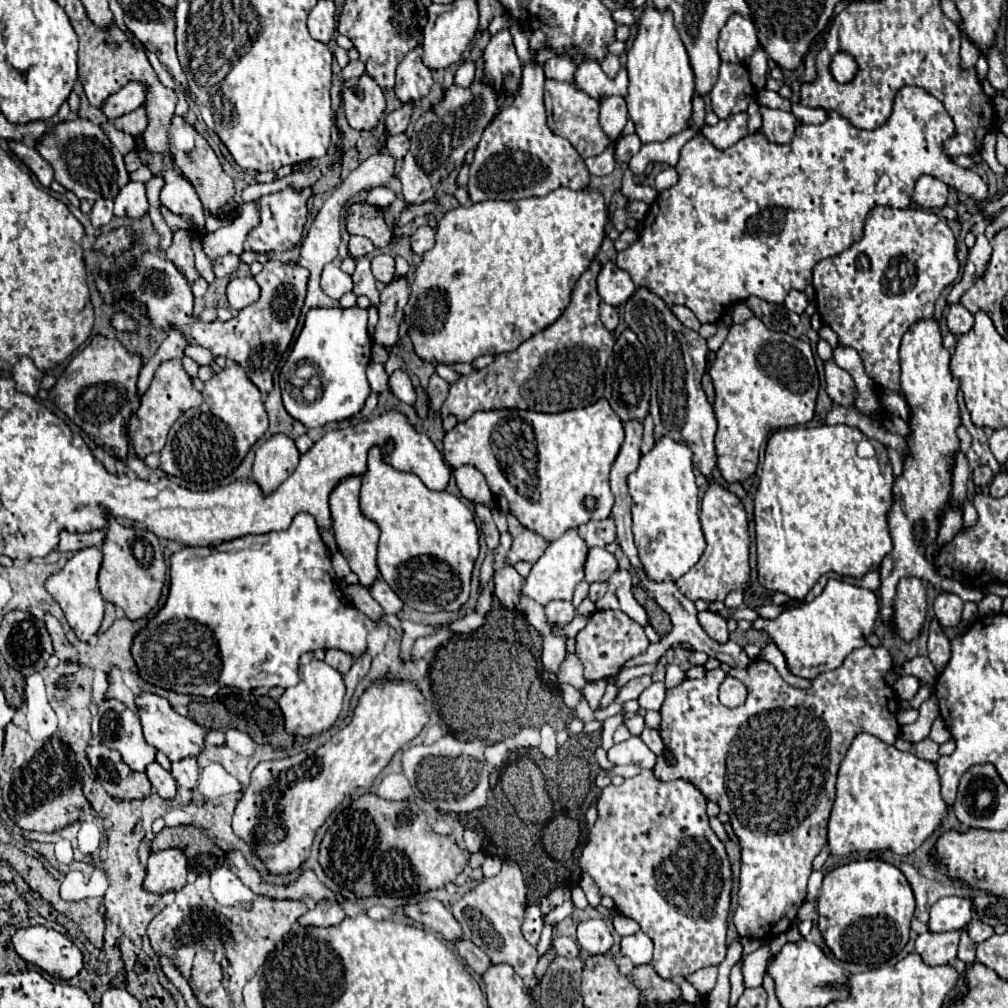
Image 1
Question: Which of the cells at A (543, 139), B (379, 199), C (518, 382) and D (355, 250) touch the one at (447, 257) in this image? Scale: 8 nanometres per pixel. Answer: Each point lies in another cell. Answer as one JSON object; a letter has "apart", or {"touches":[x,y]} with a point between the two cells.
{"A":{"touches":[532,196]},"B":"apart","C":{"touches":[562,313]},"D":"apart"}

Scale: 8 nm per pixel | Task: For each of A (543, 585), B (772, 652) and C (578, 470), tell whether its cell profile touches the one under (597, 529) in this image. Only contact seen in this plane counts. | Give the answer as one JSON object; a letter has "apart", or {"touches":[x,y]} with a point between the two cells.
{"A":{"touches":[582,539]},"B":"apart","C":{"touches":[593,520]}}

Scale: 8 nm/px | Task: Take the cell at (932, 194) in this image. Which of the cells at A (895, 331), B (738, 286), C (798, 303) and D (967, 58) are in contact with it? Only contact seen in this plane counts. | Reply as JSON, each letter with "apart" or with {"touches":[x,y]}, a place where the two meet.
{"A":{"touches":[930,210]},"B":{"touches":[929,175]},"C":"apart","D":"apart"}

